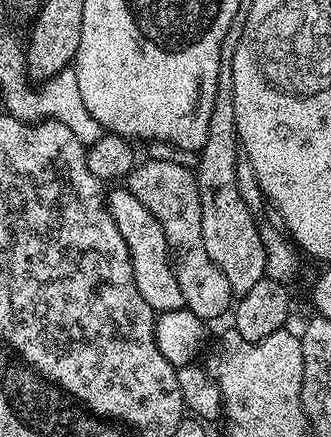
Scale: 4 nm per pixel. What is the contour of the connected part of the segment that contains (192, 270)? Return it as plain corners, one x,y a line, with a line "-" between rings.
142,161
142,165
141,162
134,164
127,178
127,188
163,227
169,248
175,254
175,272
179,291
183,291
184,308
199,315
201,321
212,323
216,317
230,312
235,298
227,275
211,263
211,255
207,255
207,247
203,247
201,204
194,170
181,161

